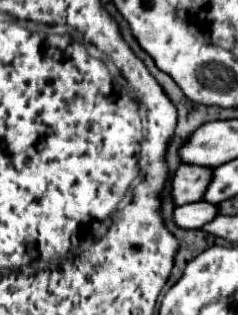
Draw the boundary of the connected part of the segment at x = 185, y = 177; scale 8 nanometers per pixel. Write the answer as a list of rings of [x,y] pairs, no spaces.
[[[178,166],[172,178],[172,200],[174,206],[198,202],[210,184],[212,170],[202,168],[202,166]]]

